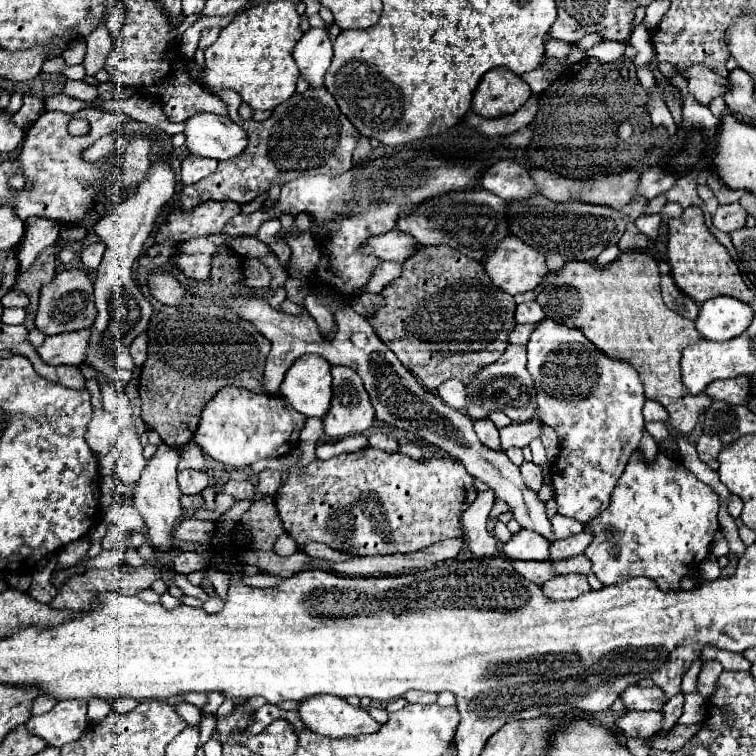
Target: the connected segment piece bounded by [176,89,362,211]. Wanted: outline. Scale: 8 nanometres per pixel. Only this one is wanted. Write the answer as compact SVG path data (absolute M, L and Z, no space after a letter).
M220 89L218 95L228 105L228 117L234 119L234 123L238 123L244 131L252 131L248 137L248 147L238 157L218 163L218 169L210 177L198 181L196 185L184 187L178 193L178 211L190 211L206 199L234 199L236 203L244 205L268 193L272 185L284 185L296 179L296 175L324 173L340 177L350 171L352 153L362 135L350 123L350 119L342 115L334 97L326 89L308 89L302 95L294 93L286 103L276 107L266 121L244 121L238 115L238 93L230 89Z

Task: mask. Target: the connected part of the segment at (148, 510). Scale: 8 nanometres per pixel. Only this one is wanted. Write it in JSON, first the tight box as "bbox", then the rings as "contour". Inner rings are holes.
{"bbox":[134,443,182,551],"contour":[[[160,443],[154,457],[146,461],[146,467],[134,487],[134,507],[146,519],[146,527],[148,527],[148,535],[152,539],[152,545],[160,551],[172,549],[172,529],[176,527],[176,523],[182,517],[182,509],[178,503],[182,493],[176,483],[178,459],[180,459],[178,451],[174,451],[172,447],[166,447],[166,443]]]}

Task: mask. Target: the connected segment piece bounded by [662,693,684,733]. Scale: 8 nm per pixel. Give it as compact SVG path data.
M684 693L674 695L674 699L670 699L670 703L666 703L666 707L662 711L664 713L664 719L666 719L666 725L662 727L662 733L668 731L668 729L672 729L676 725L676 721L682 715L682 707L684 707Z

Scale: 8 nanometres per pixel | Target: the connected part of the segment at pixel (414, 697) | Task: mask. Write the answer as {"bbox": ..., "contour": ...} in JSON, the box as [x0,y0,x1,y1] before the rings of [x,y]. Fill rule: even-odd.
{"bbox":[404,689,438,705],"contour":[[[414,689],[404,693],[404,699],[408,703],[422,703],[422,705],[436,703],[436,697],[438,697],[438,693],[426,693],[426,691],[414,691]]]}

